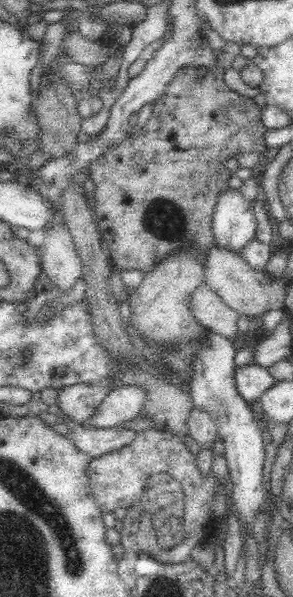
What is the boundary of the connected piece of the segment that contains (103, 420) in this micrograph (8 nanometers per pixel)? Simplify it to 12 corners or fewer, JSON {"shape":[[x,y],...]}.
{"shape":[[146,391],[108,392],[85,426],[121,426],[142,412]]}

